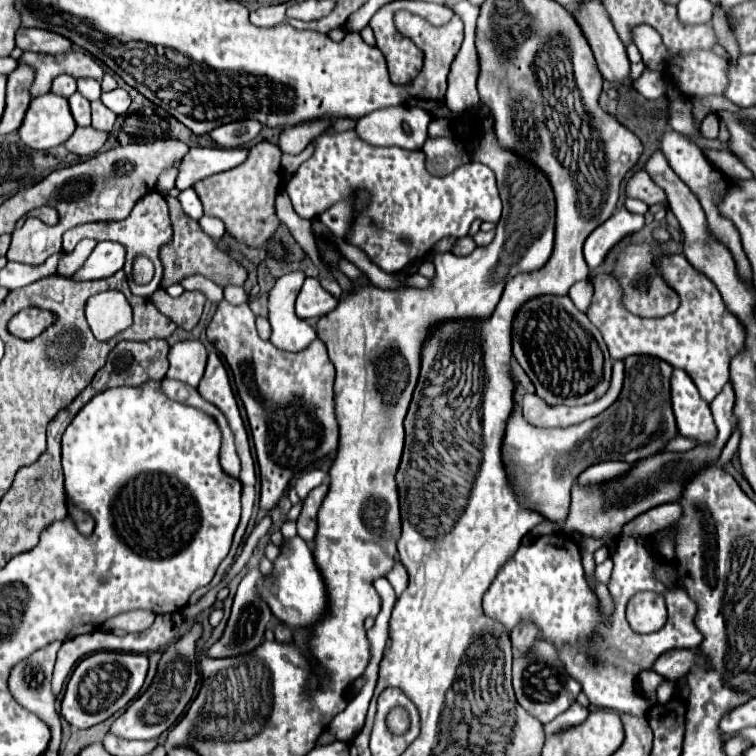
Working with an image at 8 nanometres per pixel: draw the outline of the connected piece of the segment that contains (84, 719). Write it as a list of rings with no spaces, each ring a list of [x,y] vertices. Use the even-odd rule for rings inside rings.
[[[99,651],[87,659],[83,659],[73,671],[65,697],[61,703],[61,715],[69,725],[77,729],[89,729],[113,713],[123,709],[143,687],[149,669],[147,655],[137,653],[121,653],[121,651]]]

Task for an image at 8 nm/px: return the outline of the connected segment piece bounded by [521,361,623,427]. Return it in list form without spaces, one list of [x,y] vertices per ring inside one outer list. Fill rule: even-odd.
[[[623,361],[613,363],[613,379],[609,391],[583,407],[563,407],[563,405],[547,405],[541,397],[535,393],[525,393],[523,395],[523,419],[533,425],[533,427],[569,427],[575,423],[581,423],[585,419],[591,419],[599,413],[603,413],[613,401],[619,397],[623,385]]]

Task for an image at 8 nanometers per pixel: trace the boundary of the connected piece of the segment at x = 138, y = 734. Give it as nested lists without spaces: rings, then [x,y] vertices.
[[[195,623],[187,635],[183,635],[177,643],[167,647],[167,651],[163,653],[159,661],[157,675],[151,687],[139,699],[135,699],[121,717],[113,721],[109,729],[111,735],[125,737],[127,741],[129,739],[157,739],[163,731],[167,731],[179,719],[187,703],[193,699],[193,691],[199,681],[199,669],[195,663],[195,643],[199,635],[201,635],[201,625]]]

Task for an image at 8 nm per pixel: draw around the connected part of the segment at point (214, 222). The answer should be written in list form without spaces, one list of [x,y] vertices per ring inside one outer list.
[[[203,215],[203,217],[199,219],[199,225],[201,225],[201,229],[203,229],[207,235],[211,235],[213,239],[219,239],[219,237],[225,233],[225,225],[223,225],[223,221],[219,221],[217,217],[207,217],[207,215]]]

